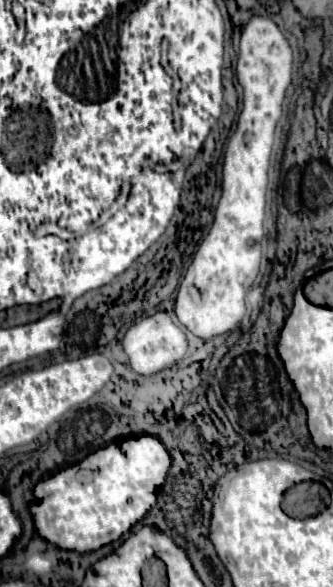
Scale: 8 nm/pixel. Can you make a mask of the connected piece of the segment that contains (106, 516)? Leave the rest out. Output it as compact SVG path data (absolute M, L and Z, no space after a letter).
M137 436L119 442L111 442L105 448L89 454L83 462L67 466L53 476L39 480L33 488L37 504L31 504L31 516L39 536L61 550L75 550L75 552L93 552L101 546L119 540L125 532L129 532L155 504L157 488L163 484L167 470L171 466L171 456L167 454L165 446L155 436Z

